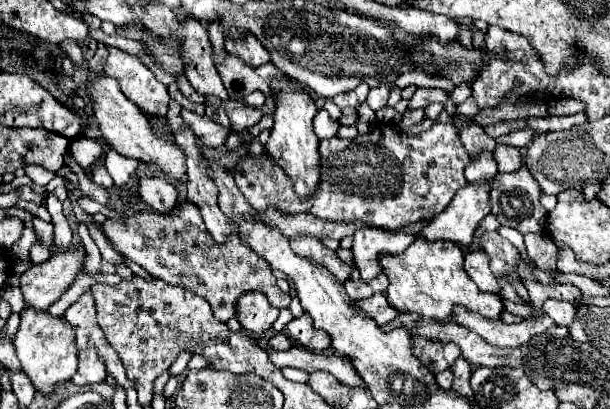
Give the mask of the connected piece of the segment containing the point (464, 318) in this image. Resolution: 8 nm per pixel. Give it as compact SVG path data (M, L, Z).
M456 308L452 322L466 326L468 330L482 336L488 344L494 346L508 346L516 348L524 342L528 342L532 336L546 332L548 328L556 326L556 322L550 316L540 316L532 320L522 320L520 324L504 324L502 320L484 318L476 312L468 312L466 308Z

